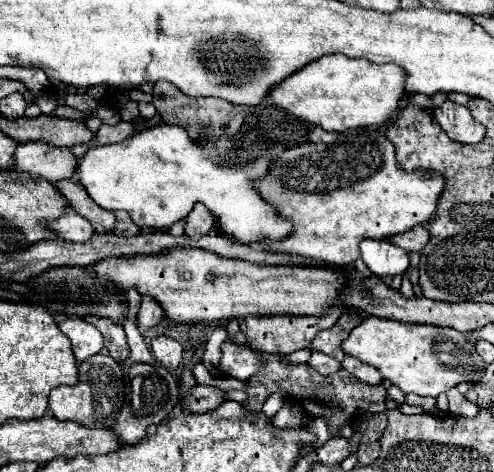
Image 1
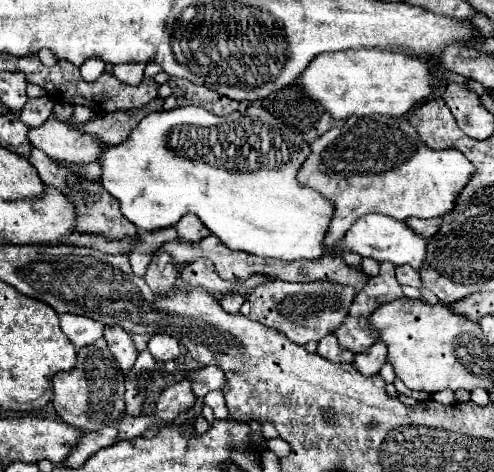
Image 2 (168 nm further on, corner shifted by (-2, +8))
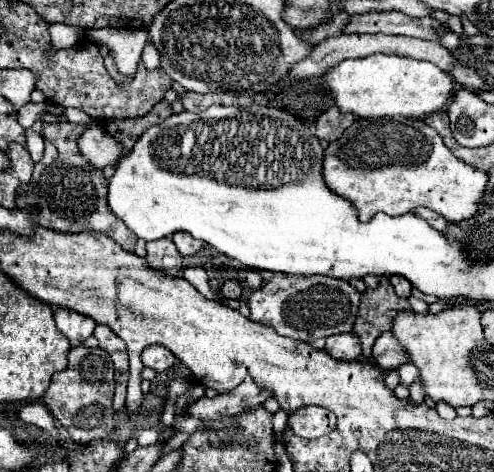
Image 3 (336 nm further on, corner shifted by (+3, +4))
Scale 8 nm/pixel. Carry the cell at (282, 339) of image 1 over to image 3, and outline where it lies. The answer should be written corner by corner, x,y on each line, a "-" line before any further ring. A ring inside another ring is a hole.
273,276
261,288
253,290
247,298
249,304
249,320
271,326
277,334
299,340
299,342
313,342
319,338
327,338
341,332
351,332
351,326
357,316
359,306
359,292
347,280
335,280
327,276

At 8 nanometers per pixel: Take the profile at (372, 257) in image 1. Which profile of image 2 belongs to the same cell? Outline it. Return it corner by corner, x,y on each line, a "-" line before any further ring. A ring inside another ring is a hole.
294,82
292,86
288,88
282,88
280,90
280,96
286,96
286,104
284,108
280,110
280,114
274,114
270,112
264,104
260,102
254,102
254,104
248,104
248,106
242,106
240,110
232,112
232,114
226,114
226,116
216,116
214,112
206,110
206,108
200,108
200,106
184,106
184,108
174,108
174,110
162,110
162,112
152,112
150,116
142,118
142,122
136,126
136,130
132,130
132,134
128,136
128,140
124,140
122,144
118,146
108,146
104,148
102,156
100,156
100,164
102,164
102,186
120,202
120,212
140,230
140,232
156,232
156,230
162,230
162,228
168,228
168,226
174,226
184,214
190,214
194,212
200,222
216,236
220,238
220,242
224,246
228,246
230,250
242,250
242,252
248,252
248,254
254,254
254,256
260,256
260,258
276,258
276,260
282,260
282,262
294,262
294,260
318,260
322,256
340,256
340,252
356,252
360,254
362,258
374,258
376,262
392,262
394,266
402,266
402,264
410,264
414,270
420,270
422,264
424,264
424,258
426,258
426,246
428,246
428,240
422,238
420,234
412,232
412,228
406,224
406,222
400,222
400,220
392,220
390,216
386,214
368,214
364,218
360,218
356,224
352,224
352,228
344,234
344,238
336,244
336,248
328,246
326,244
326,234
328,234
328,226
330,226
330,220
334,216
334,202
328,200
326,196
320,196
320,192
312,190
312,188
306,188
298,182
298,170
302,168
304,160
308,158
310,154
310,144
304,140
302,136
302,130
316,130
316,124
318,124
318,118
322,116
324,108
322,106
316,106
318,102
314,102
312,98
308,98
302,90
300,90
300,84

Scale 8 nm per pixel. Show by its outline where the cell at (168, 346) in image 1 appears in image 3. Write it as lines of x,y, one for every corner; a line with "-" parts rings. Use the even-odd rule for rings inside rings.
153,344
143,350
141,360
145,366
153,368
155,372
163,372
163,370
171,368
171,364
175,362
175,356
171,356
171,352
167,352
167,348
159,348
157,344

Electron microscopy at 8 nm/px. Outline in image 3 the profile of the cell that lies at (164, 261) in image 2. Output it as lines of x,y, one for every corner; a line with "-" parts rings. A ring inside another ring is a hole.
161,238
155,242
147,242
147,264
153,270
165,272
169,276
181,276
183,256
177,252
171,238

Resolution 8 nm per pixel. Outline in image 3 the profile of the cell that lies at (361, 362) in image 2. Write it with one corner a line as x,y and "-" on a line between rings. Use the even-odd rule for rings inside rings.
383,332
375,346
373,346
373,354
371,354
371,362
381,370
381,372
389,372
401,364
407,362
407,356
403,354
403,348
397,344
395,336
391,332

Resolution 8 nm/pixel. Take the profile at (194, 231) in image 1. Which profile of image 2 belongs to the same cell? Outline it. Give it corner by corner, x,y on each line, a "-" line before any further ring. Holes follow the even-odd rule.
192,214
184,216
176,224
176,232
178,232
178,238
180,240
186,240
186,242
200,242
202,238
206,238
210,234
208,228
204,228
200,224
200,220
196,220
196,216
192,216

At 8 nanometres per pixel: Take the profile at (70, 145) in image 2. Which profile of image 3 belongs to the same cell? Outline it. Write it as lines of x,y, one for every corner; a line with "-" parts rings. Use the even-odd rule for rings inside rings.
101,126
87,128
79,136
77,144
79,144
79,152
83,154
83,158
95,168
115,164
123,156
121,144
117,140
113,140

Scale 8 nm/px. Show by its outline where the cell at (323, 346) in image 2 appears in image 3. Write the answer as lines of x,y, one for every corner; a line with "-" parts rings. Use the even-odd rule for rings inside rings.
337,334
337,336
329,336
327,344
325,344
325,352
329,356
333,356
335,360
359,360
361,358
361,344
359,338
355,334

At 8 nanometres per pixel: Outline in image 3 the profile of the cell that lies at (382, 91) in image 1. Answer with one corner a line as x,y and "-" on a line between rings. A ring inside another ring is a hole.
373,54
359,60
343,60
343,64
337,64
323,74
323,82
329,88
337,108
359,118
427,116
441,110
453,94
451,74
439,70
435,64
385,54

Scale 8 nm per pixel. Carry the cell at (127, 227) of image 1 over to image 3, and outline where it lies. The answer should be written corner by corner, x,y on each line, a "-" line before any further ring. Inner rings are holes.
57,122
57,124
43,124
43,136
55,144
59,158
53,166
47,166
37,182
37,186
31,192
17,192
15,204
19,208
37,206
39,208
39,224
45,228
51,228
55,232
65,234
79,234
79,232
103,232
105,236
119,242
119,246
127,252
133,252
133,246
137,242
137,236
109,210
107,206
107,186
109,180
103,178
101,170
91,166
87,160
83,160
77,138
85,128
71,122

